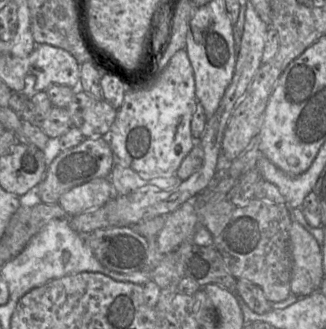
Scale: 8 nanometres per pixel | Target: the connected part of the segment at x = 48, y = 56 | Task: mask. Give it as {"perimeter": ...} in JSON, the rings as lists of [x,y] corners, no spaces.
{"perimeter":[[[36,44],[28,59],[28,73],[35,78],[33,90],[46,91],[52,85],[79,89],[80,66],[68,51],[50,44]]]}

